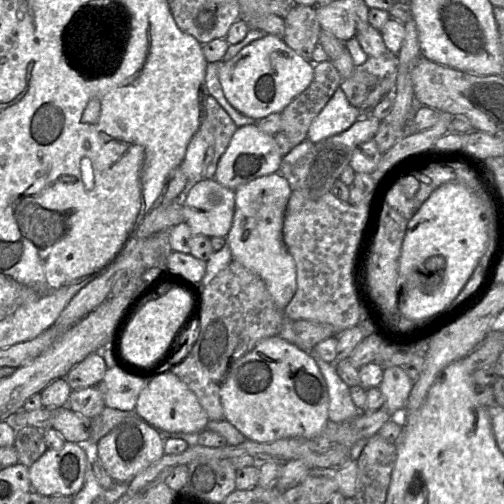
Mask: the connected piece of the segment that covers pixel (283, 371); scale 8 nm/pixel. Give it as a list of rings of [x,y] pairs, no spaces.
[[[278,335],[262,340],[243,357],[232,362],[220,389],[220,399],[224,419],[246,439],[257,443],[270,443],[284,438],[313,438],[329,424],[329,395],[315,360]]]

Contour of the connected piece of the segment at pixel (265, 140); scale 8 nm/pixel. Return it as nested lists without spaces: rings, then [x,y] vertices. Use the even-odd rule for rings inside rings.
[[[256,124],[238,127],[234,132],[225,152],[219,159],[214,179],[221,185],[235,189],[258,177],[278,172],[283,155],[274,136],[262,132]]]

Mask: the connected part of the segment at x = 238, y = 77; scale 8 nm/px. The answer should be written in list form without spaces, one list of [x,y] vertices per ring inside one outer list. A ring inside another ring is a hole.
[[[267,34],[241,49],[232,59],[219,61],[218,75],[227,101],[256,121],[283,109],[312,82],[313,67],[283,39]]]

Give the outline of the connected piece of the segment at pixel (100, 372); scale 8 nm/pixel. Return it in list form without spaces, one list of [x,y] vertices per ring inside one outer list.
[[[92,353],[74,366],[65,380],[72,390],[97,386],[104,378],[107,368],[101,353]]]

